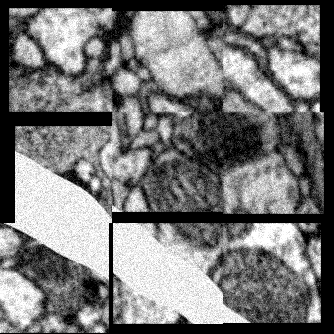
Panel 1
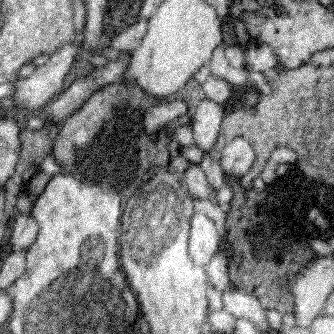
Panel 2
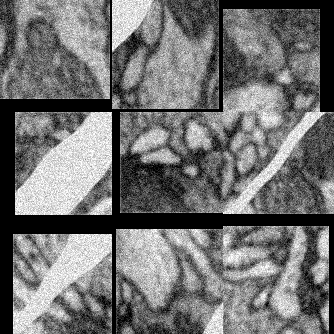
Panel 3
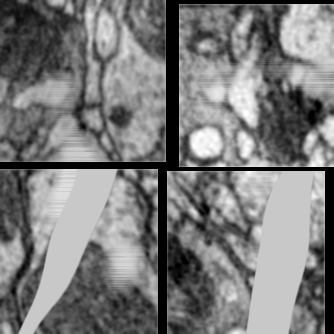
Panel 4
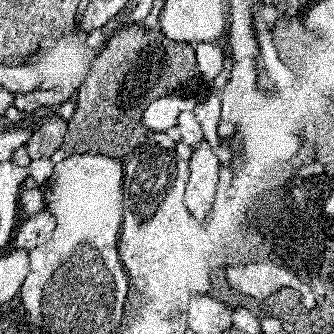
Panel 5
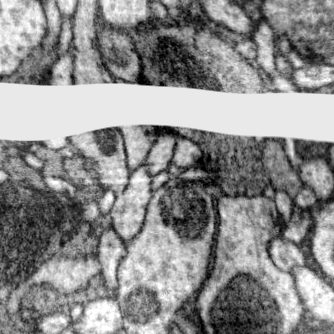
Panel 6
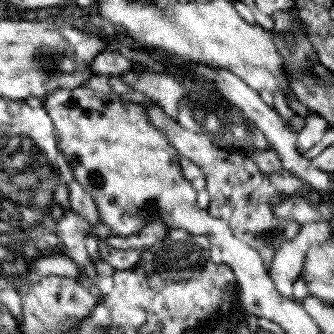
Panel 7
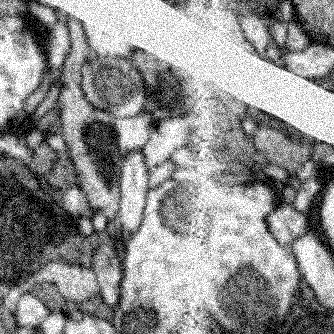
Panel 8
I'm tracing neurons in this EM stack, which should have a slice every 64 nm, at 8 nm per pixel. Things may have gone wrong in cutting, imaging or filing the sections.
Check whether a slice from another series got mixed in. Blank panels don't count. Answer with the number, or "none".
7

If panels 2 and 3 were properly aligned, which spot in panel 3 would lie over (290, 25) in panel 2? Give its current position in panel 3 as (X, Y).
(249, 243)

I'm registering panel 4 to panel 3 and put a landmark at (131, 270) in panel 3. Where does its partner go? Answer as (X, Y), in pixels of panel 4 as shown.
(309, 60)

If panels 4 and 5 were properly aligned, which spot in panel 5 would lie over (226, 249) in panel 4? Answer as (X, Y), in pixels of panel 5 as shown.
(90, 71)

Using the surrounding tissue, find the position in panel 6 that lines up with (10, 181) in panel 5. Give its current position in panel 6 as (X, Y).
(318, 220)

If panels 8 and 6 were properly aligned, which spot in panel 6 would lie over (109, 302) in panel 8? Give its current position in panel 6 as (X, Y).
(113, 284)

